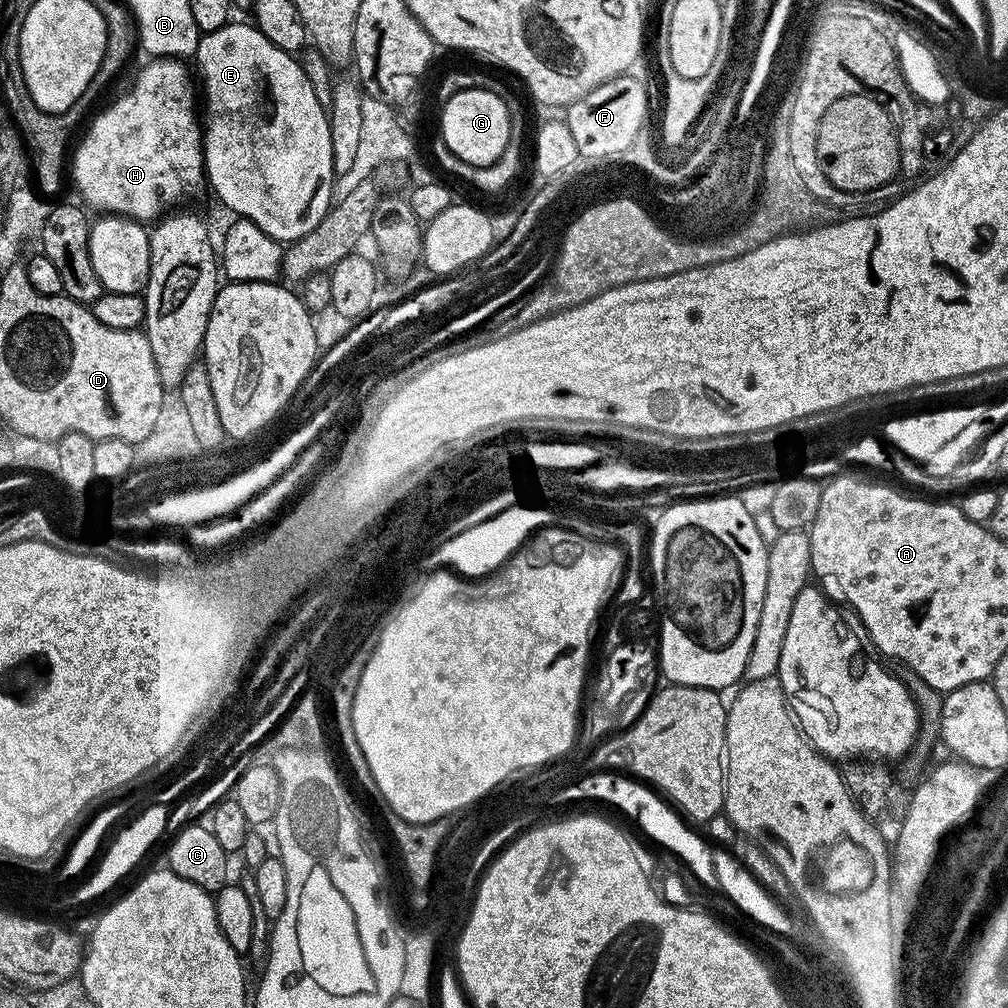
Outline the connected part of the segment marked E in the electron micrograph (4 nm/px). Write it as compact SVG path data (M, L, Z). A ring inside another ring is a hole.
M229 22L224 27L205 32L200 37L200 45L194 57L194 63L200 67L200 76L204 79L204 92L202 88L202 104L208 107L208 121L202 124L202 135L204 138L204 171L206 173L207 187L216 191L216 196L234 212L237 217L244 217L254 222L273 239L279 242L293 242L310 234L312 230L329 212L333 206L332 186L334 173L332 171L332 125L329 113L318 106L318 98L314 98L314 90L310 82L306 82L306 74L302 74L302 66L299 59L291 52L283 52L274 42L265 38L251 23L235 24Z

